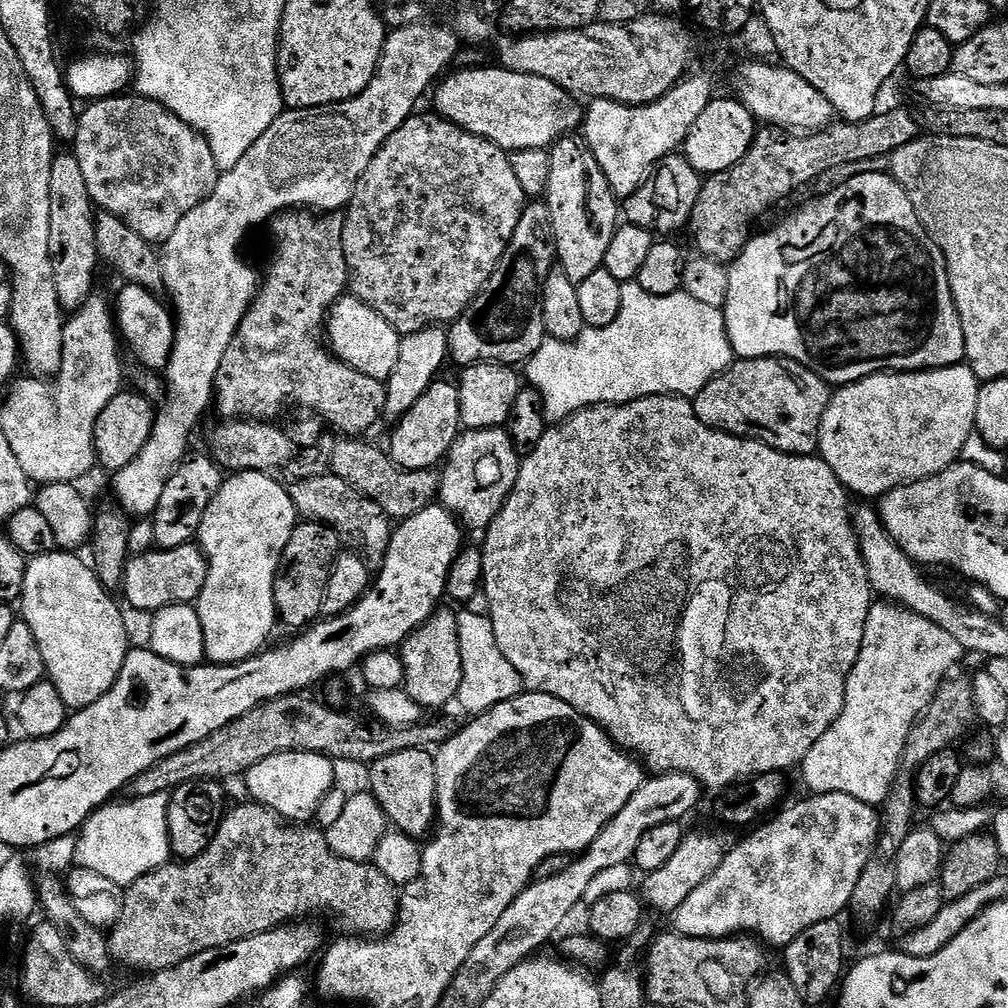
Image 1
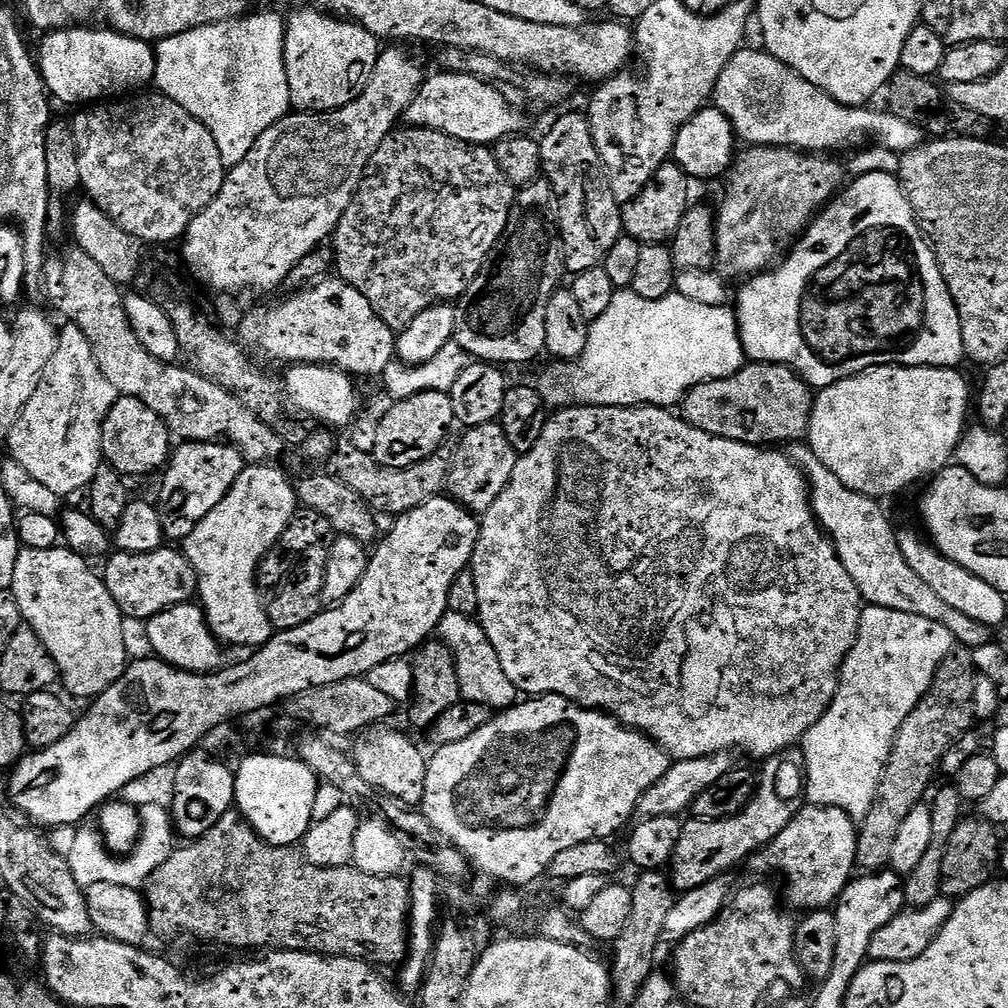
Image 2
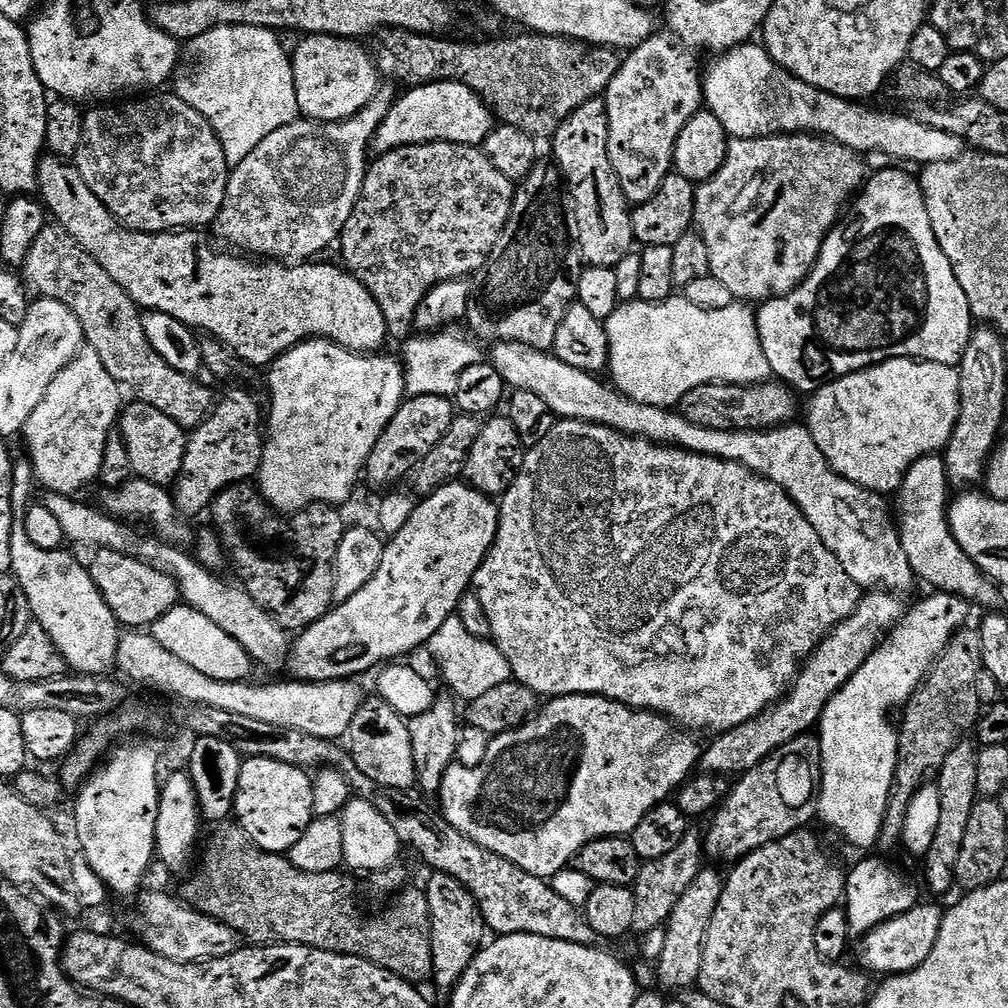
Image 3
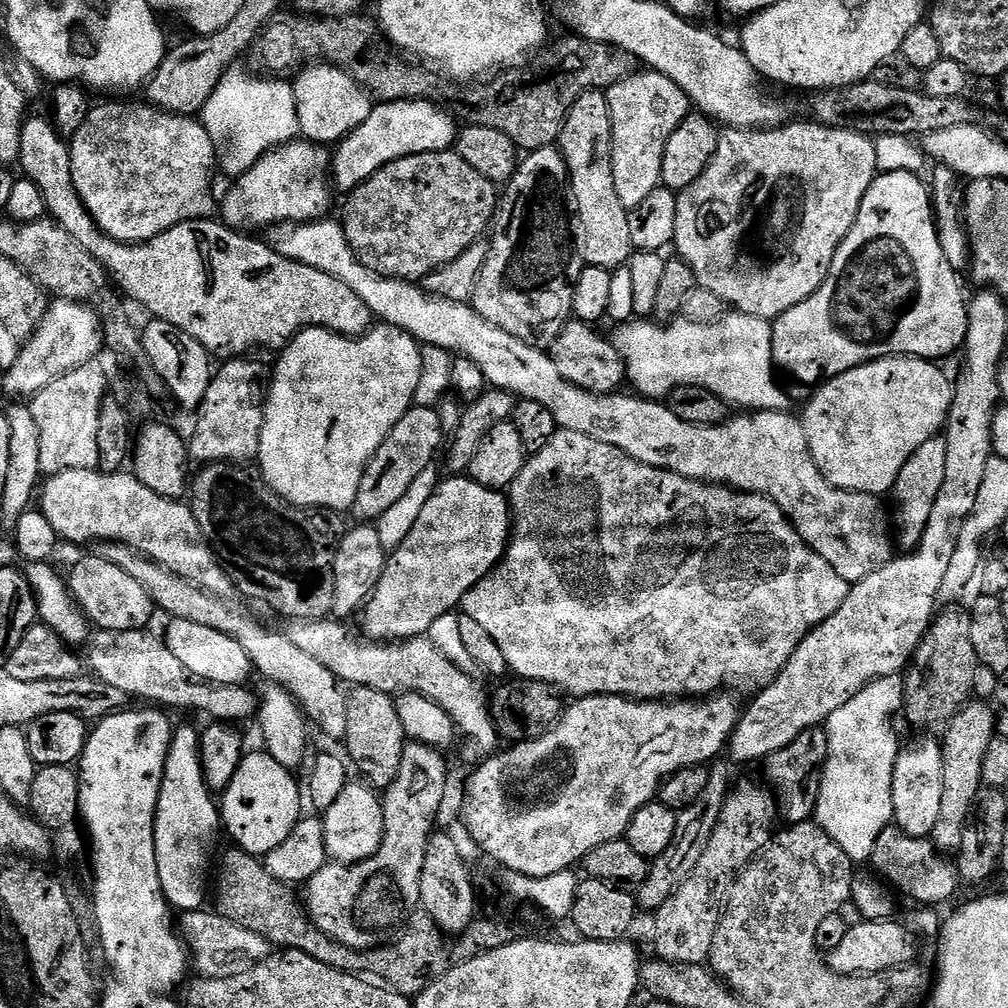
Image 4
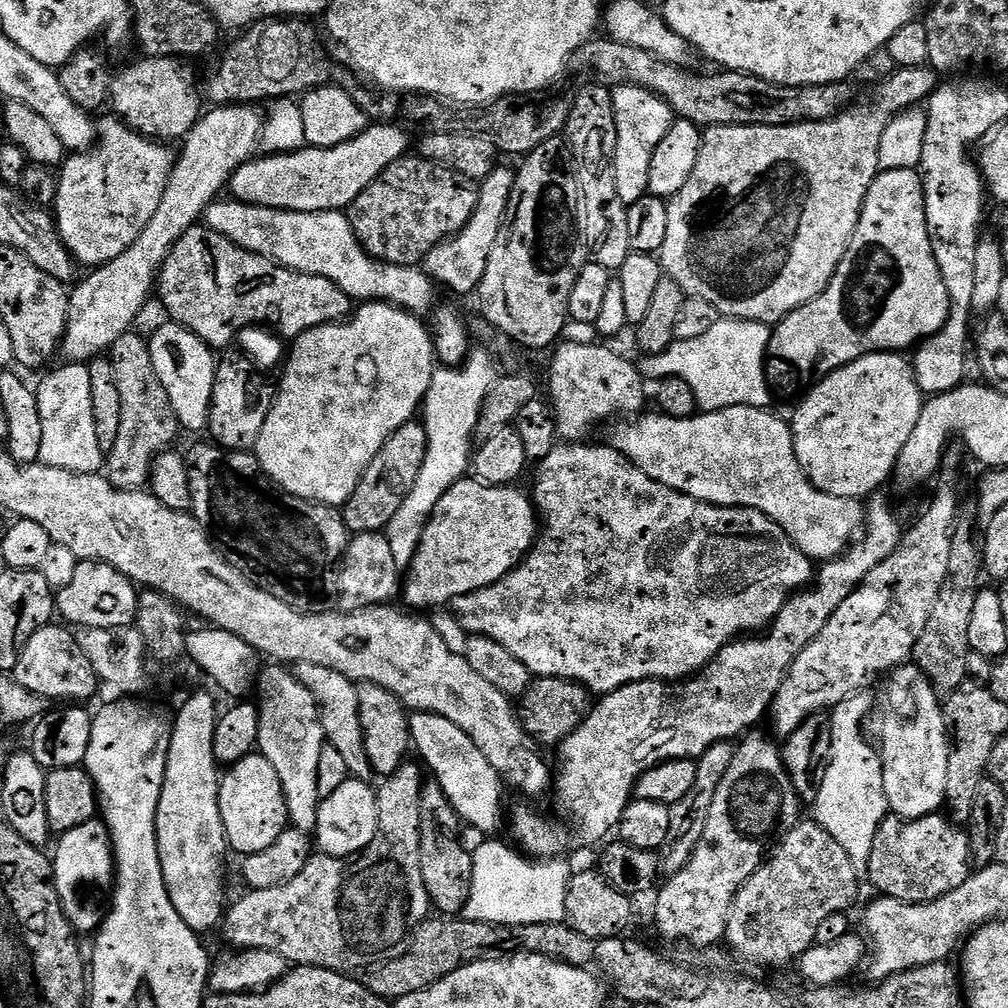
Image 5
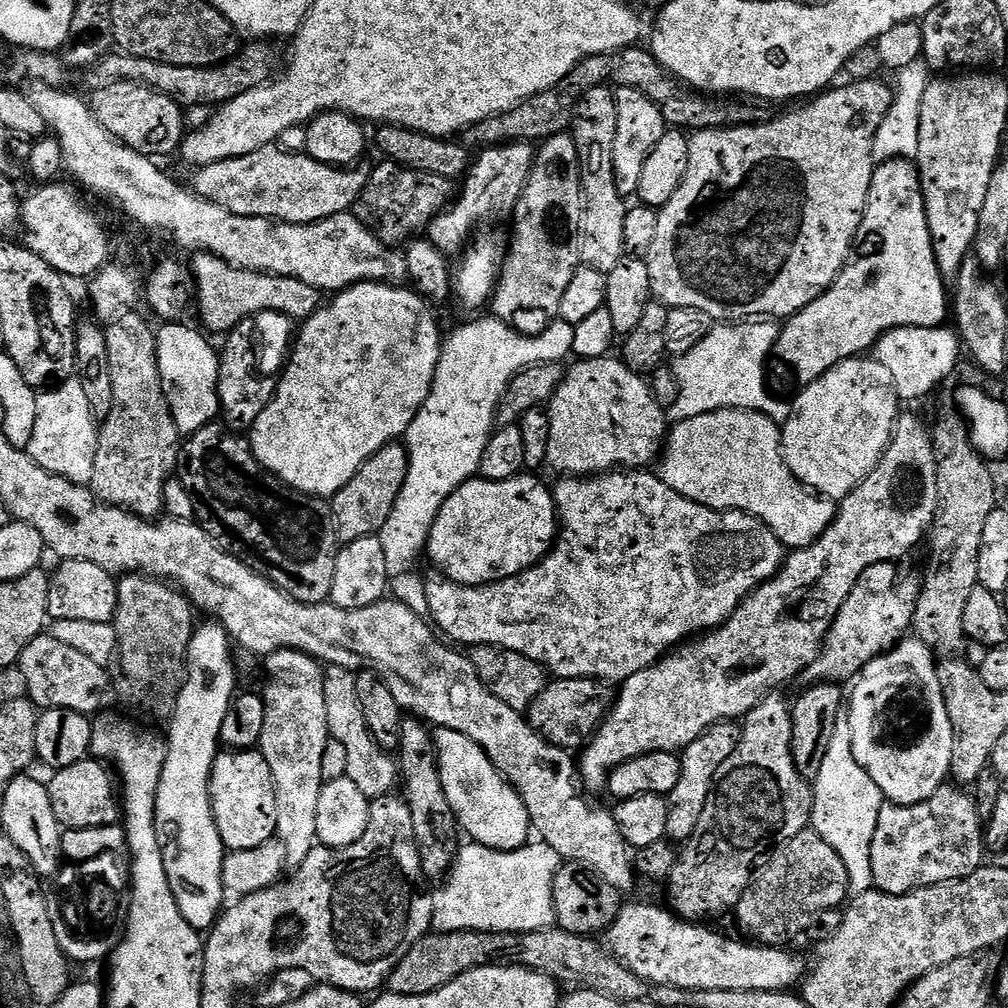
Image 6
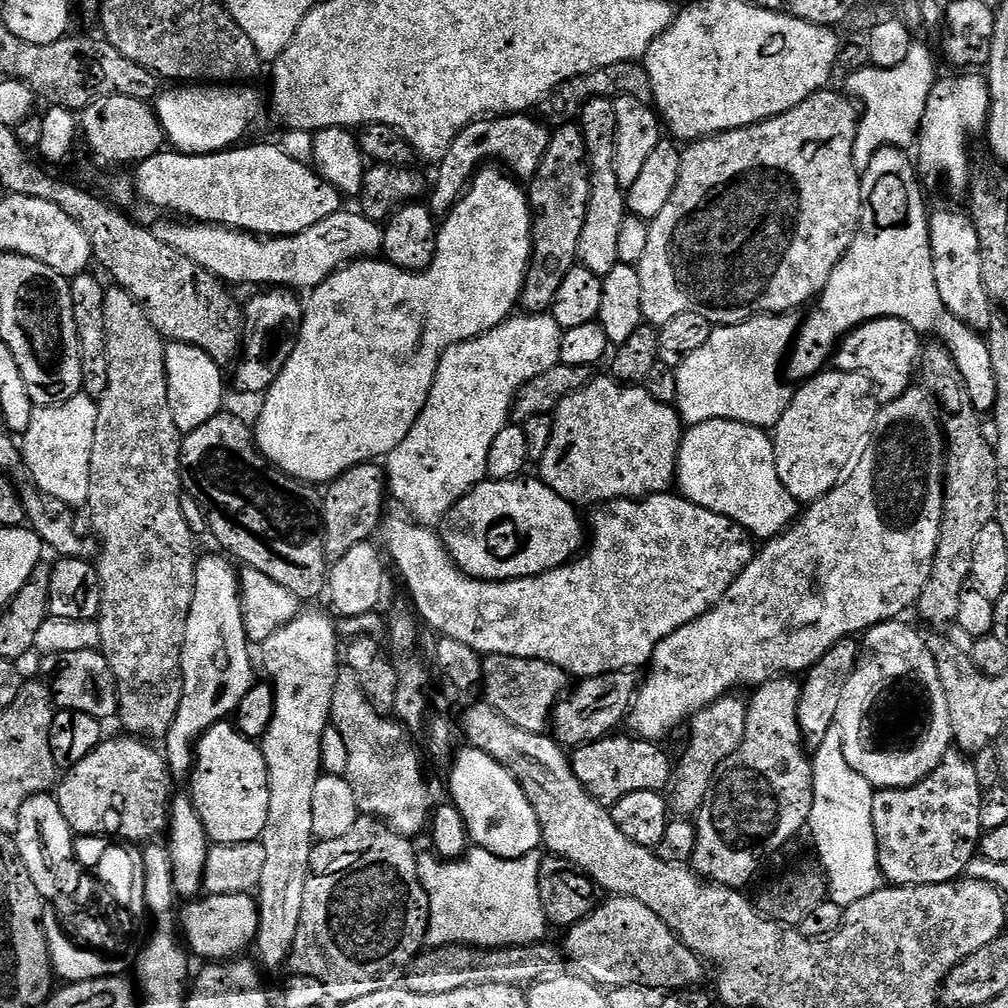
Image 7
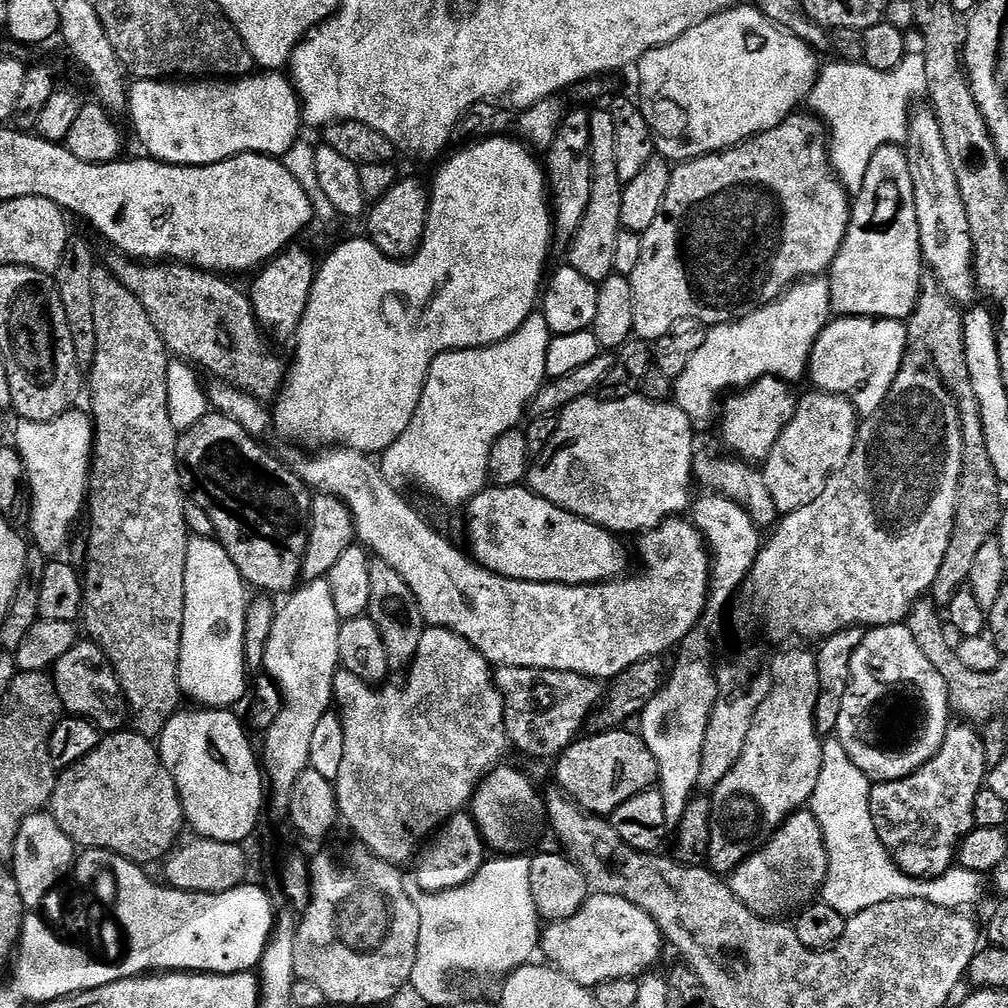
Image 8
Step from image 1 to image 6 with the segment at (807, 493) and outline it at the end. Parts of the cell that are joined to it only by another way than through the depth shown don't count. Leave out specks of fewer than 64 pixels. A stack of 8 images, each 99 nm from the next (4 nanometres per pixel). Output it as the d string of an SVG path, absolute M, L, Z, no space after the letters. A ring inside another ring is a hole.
M613 470L598 476L564 478L559 482L561 484L554 488L558 513L558 535L552 551L540 563L524 572L519 572L516 576L499 580L497 584L479 584L476 588L465 587L463 590L458 590L453 580L446 580L439 574L432 574L432 577L425 582L424 600L428 603L429 612L427 615L431 623L449 641L457 640L457 642L452 641L457 645L498 646L506 650L514 650L518 654L526 654L526 658L538 662L556 678L623 682L634 674L638 674L638 670L646 670L656 661L661 660L673 648L725 624L734 614L736 607L747 598L748 593L756 589L759 584L765 584L767 580L771 580L784 566L785 546L761 520L745 512L717 512L714 508L702 506L678 494L678 490L666 486L666 482L662 482L655 471Z

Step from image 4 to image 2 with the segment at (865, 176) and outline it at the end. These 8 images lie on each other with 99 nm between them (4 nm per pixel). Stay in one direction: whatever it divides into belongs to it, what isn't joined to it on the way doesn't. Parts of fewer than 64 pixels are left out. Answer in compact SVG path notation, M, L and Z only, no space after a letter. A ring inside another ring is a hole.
M752 146L744 151L741 151L739 153L739 155L737 155L730 171L727 173L726 181L728 180L728 193L725 194L724 201L722 201L720 204L720 212L719 212L719 208L718 208L718 211L715 213L715 218L716 218L716 263L718 265L718 271L720 273L720 275L725 278L733 278L732 276L744 276L744 277L740 277L740 278L751 278L754 276L759 276L761 272L769 271L769 269L771 269L773 267L773 265L775 265L777 263L777 261L779 261L781 259L781 257L783 257L785 255L785 253L787 253L789 251L789 249L791 249L793 243L795 241L799 240L800 237L804 235L805 228L807 228L808 225L811 224L812 221L816 219L820 209L823 208L824 205L827 204L829 200L833 199L833 197L835 197L837 195L837 193L839 193L841 191L842 185L845 183L845 180L846 180L845 165L843 163L839 164L839 162L836 160L832 160L832 159L836 159L836 158L829 158L827 155L824 155L824 154L809 154L807 152L801 152L799 150L793 150L790 148L769 148L767 146Z

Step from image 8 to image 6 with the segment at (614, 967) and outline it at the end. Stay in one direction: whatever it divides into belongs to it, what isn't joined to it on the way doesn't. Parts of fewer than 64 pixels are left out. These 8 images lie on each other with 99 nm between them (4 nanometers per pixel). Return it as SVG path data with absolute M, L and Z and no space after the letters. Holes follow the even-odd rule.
M625 903L618 918L608 927L606 947L616 959L623 962L638 978L647 980L649 985L665 984L681 988L687 992L698 990L774 990L783 992L792 990L805 979L806 964L794 953L780 946L761 946L756 942L743 939L731 940L720 932L711 932L708 926L680 919L667 907L659 908L656 904Z

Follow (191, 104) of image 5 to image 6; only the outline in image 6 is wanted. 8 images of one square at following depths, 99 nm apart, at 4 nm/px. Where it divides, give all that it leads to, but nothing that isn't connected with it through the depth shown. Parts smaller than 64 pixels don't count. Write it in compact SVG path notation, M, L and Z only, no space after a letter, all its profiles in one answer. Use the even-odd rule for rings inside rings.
M127 80L95 89L91 95L90 107L100 125L130 150L153 158L179 153L186 135L186 112L166 94Z

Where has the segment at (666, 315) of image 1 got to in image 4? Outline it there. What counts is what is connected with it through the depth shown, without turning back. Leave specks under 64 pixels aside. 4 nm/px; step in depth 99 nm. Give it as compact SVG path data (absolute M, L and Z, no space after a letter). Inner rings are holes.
M738 311L726 314L718 322L713 324L695 324L683 318L676 318L667 326L660 322L649 322L647 319L640 318L635 322L624 322L619 325L620 328L616 333L611 333L610 339L616 345L616 349L620 351L620 356L624 359L624 371L626 373L627 383L633 384L635 391L645 398L668 398L677 388L705 388L710 390L718 398L722 398L724 403L729 406L735 406L740 410L751 410L752 412L788 412L788 396L780 388L772 388L772 372L774 373L774 365L772 362L772 324L762 318L754 318L747 316Z

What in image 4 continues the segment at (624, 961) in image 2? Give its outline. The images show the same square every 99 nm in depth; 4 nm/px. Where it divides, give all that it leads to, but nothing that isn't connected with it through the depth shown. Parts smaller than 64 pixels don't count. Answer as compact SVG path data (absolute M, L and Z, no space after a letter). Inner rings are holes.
M724 758L717 759L711 765L710 782L706 782L706 790L702 790L695 802L677 815L674 842L670 842L670 846L666 846L666 850L662 850L662 854L655 856L649 863L646 882L642 882L642 886L634 892L637 905L643 911L645 908L648 914L659 910L662 902L666 902L666 898L670 898L670 894L674 894L674 890L678 890L678 886L682 886L686 878L690 878L690 870L694 870L694 866L698 866L698 861L702 859L702 850L706 850L706 842L710 842L710 834L714 834L714 826L718 826L722 806L734 780L728 766L730 767L729 761Z

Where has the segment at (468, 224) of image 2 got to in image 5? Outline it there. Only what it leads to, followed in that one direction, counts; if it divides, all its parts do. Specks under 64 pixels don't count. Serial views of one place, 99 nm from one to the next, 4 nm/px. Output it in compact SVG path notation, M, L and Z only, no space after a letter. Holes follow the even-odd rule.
M405 154L401 160L389 166L373 184L366 186L366 190L362 190L362 194L358 194L358 198L354 198L354 202L346 209L346 215L348 221L352 223L352 229L358 238L358 242L375 260L384 260L387 264L397 264L398 266L419 265L426 258L426 254L430 254L430 250L434 250L434 246L438 246L444 240L451 240L457 232L461 232L466 226L466 222L470 222L470 218L474 214L474 206L478 206L479 193L480 189L477 181L466 178L462 174L458 174L441 164L436 164L432 160L425 160L419 154Z

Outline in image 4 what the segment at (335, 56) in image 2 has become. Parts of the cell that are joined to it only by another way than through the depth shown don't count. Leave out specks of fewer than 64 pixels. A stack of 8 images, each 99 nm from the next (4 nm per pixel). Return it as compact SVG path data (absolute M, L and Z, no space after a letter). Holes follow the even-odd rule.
M317 62L301 71L292 84L294 102L298 106L298 126L303 139L321 146L332 146L349 136L374 107L369 96L351 74L343 72L335 64Z

